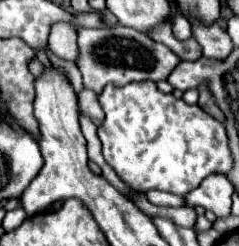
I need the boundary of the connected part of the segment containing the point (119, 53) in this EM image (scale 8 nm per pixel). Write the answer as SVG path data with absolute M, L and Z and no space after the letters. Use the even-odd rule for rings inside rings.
M116 24L114 28L80 28L78 30L78 70L84 78L84 88L94 92L102 92L106 84L128 84L134 80L168 80L170 72L180 64L180 58L174 56L170 48L154 42L150 36L142 32L134 32L134 28L126 28Z

